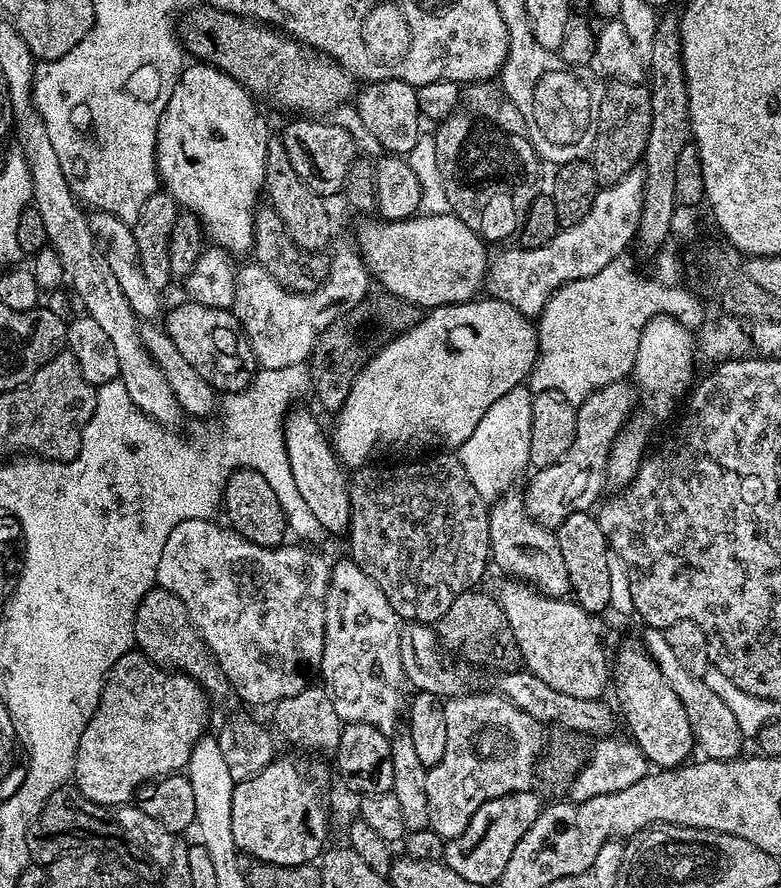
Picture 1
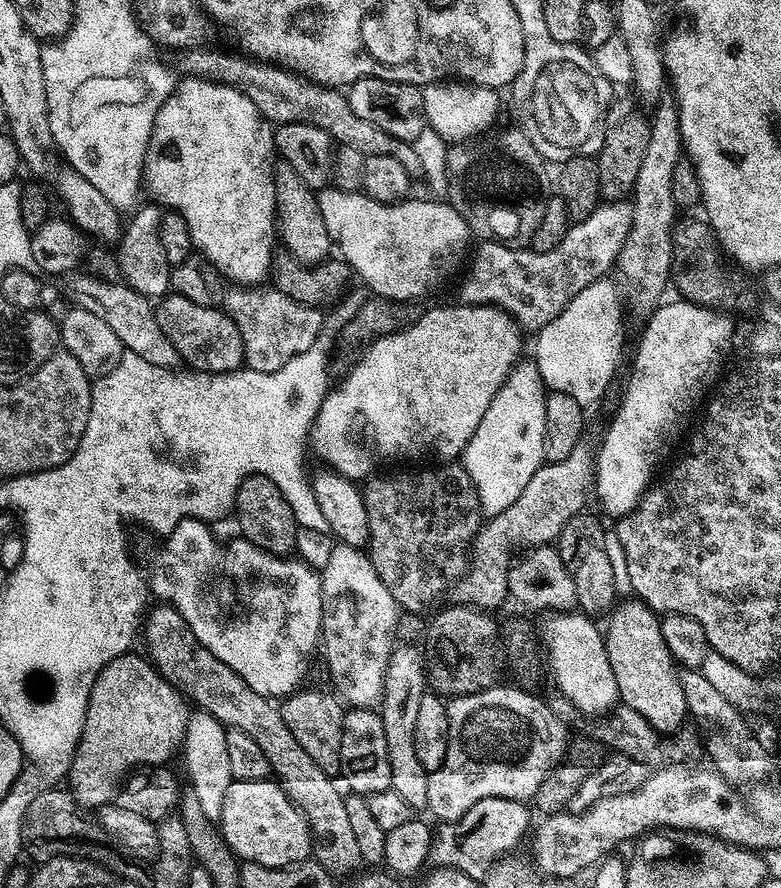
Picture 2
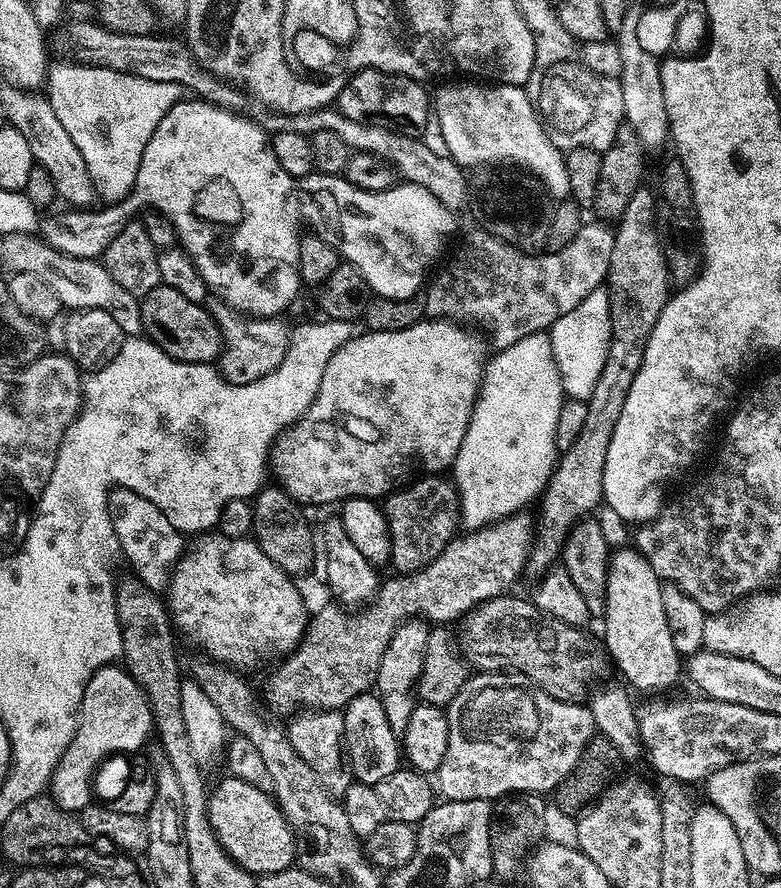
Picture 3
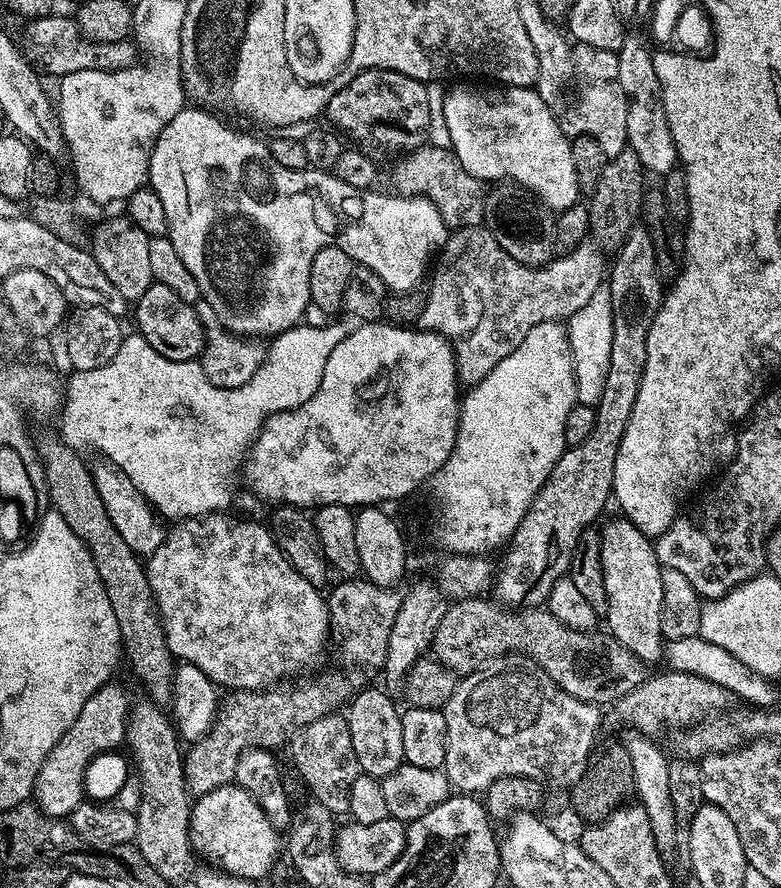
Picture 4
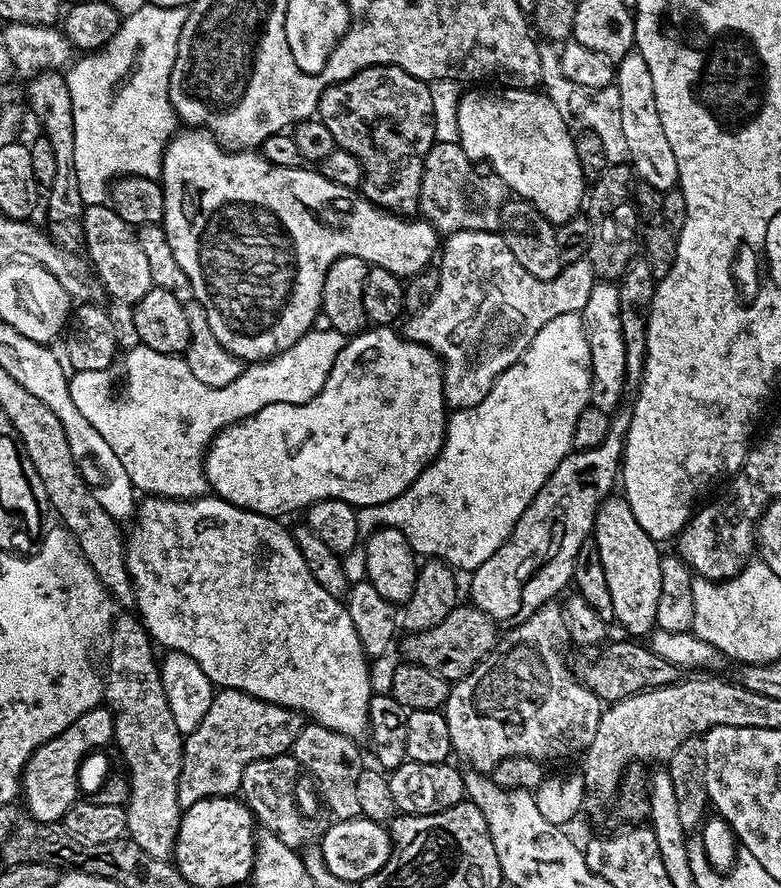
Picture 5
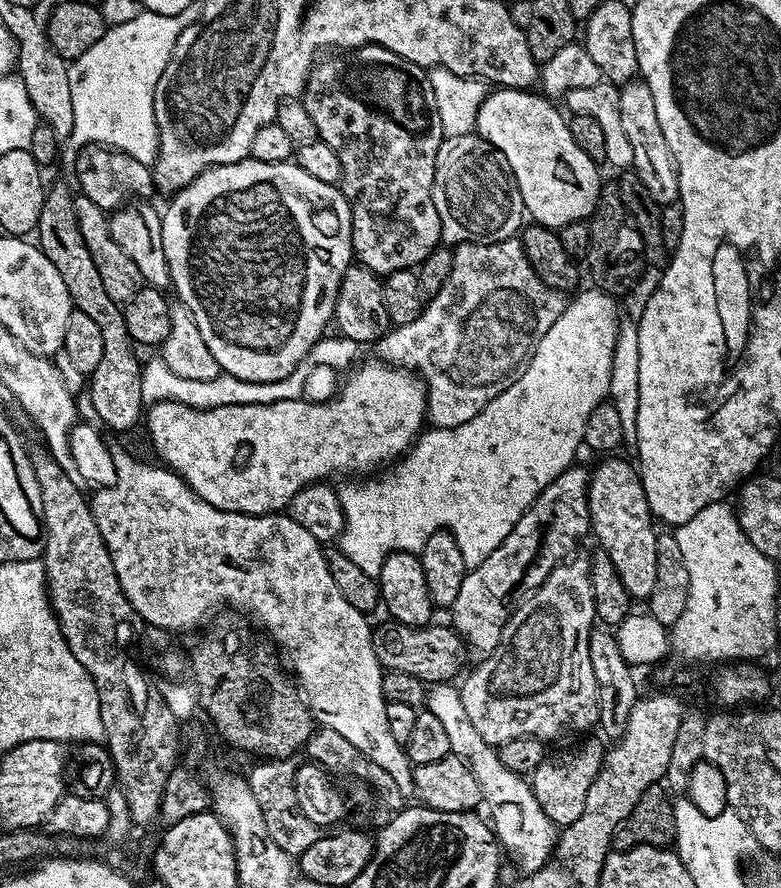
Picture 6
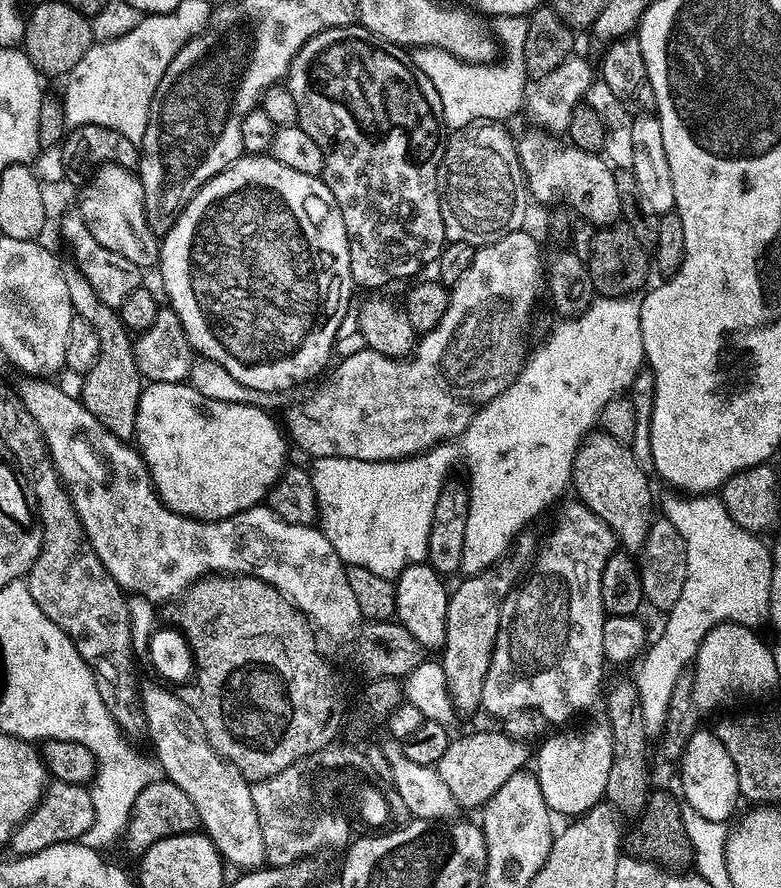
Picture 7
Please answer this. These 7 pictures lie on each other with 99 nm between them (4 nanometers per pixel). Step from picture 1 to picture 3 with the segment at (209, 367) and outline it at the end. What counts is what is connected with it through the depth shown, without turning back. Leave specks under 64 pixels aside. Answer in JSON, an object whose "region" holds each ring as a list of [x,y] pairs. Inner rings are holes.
{"region":[[[162,283],[150,290],[150,294],[139,297],[139,301],[143,335],[170,358],[187,364],[212,364],[219,361],[224,339],[204,304],[190,302],[190,298],[178,294],[178,290],[170,290],[170,286]]]}

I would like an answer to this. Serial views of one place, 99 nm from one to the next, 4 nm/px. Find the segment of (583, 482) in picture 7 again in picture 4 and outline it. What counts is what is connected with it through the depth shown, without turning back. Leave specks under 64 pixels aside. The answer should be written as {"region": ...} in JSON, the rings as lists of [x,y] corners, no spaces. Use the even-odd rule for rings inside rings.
{"region":[[[617,518],[600,532],[602,574],[608,599],[607,631],[630,654],[651,666],[664,655],[666,641],[662,634],[662,574],[653,541],[629,520]]]}

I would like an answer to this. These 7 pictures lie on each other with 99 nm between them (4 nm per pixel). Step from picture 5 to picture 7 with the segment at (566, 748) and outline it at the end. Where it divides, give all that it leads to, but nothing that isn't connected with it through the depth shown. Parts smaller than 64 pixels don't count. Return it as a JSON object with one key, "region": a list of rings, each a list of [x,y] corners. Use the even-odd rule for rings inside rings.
{"region":[[[573,502],[561,514],[556,529],[542,548],[543,544],[526,579],[513,588],[502,602],[498,638],[492,651],[490,670],[486,670],[480,707],[485,713],[488,711],[497,718],[509,716],[512,712],[537,712],[548,719],[549,725],[564,726],[569,723],[567,720],[571,716],[595,704],[597,707],[602,696],[606,668],[603,652],[606,613],[600,593],[602,570],[613,552],[617,551],[618,545],[615,534],[609,530],[606,522],[602,522],[602,518],[593,514],[586,505]]]}

